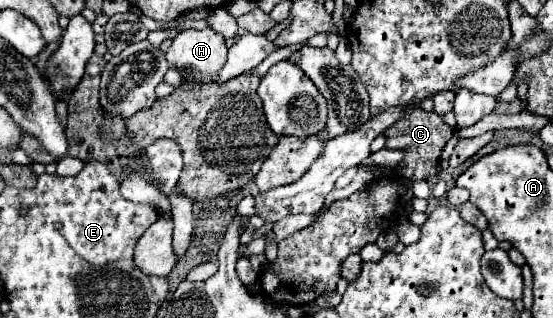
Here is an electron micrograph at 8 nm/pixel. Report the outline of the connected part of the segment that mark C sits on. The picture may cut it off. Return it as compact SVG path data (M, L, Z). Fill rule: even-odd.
M414 109L410 111L406 117L402 117L398 123L394 123L394 127L386 129L384 131L388 141L386 141L386 147L390 149L404 149L406 151L406 157L404 161L396 167L398 173L410 181L416 181L416 179L428 179L434 175L434 167L438 165L438 159L440 159L440 153L444 149L444 145L448 143L448 139L454 135L454 129L448 127L440 115L436 113L428 113L424 109Z

